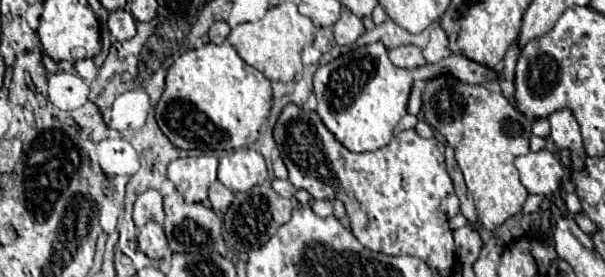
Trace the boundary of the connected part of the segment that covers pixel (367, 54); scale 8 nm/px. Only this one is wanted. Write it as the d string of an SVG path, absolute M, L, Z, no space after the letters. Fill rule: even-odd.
M378 41L362 47L354 47L348 53L342 53L338 59L318 67L314 73L314 95L318 99L316 113L322 117L328 131L350 151L376 151L386 147L394 137L394 127L406 115L408 97L412 93L414 77L440 77L448 75L468 85L484 85L492 79L498 79L496 69L484 69L460 53L446 57L436 65L424 65L416 69L394 67L388 59L388 49Z

